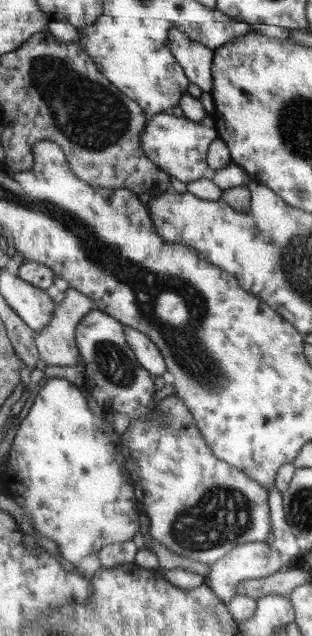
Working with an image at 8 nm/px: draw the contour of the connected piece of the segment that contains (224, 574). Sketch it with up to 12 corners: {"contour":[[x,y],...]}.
{"contour":[[269,541],[247,542],[211,565],[204,578],[222,601],[243,580],[284,566]]}

